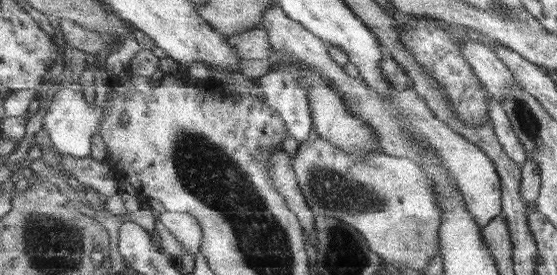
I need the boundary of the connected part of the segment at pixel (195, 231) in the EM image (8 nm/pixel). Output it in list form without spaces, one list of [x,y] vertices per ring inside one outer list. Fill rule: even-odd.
[[[165,210],[158,219],[188,253],[195,255],[200,252],[204,243],[204,229],[192,213]]]

